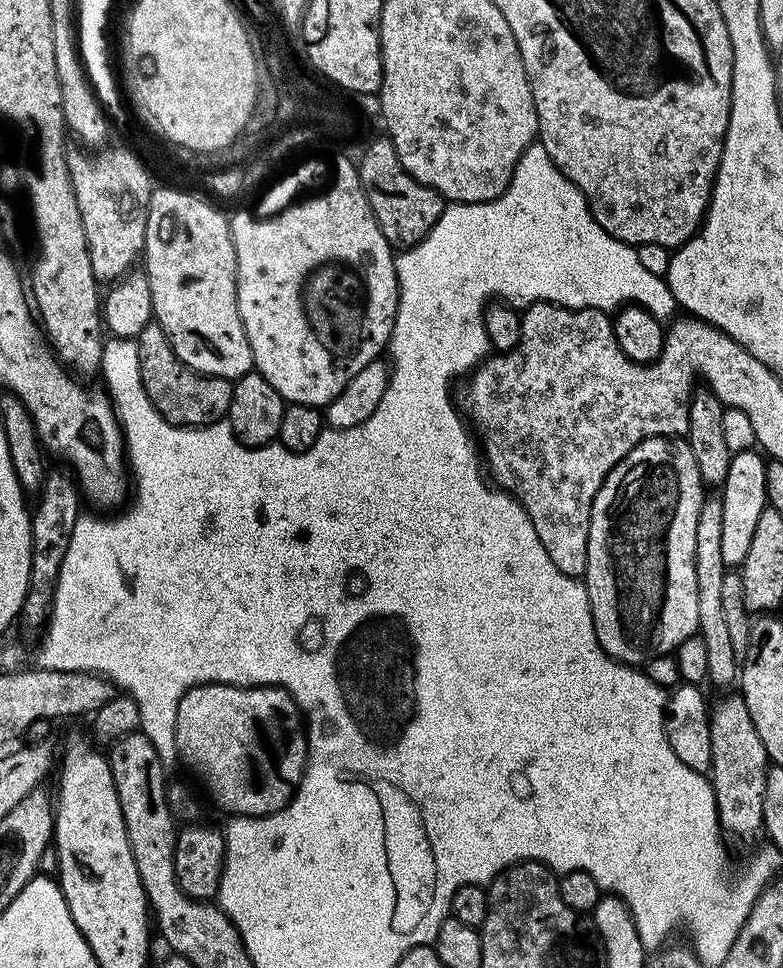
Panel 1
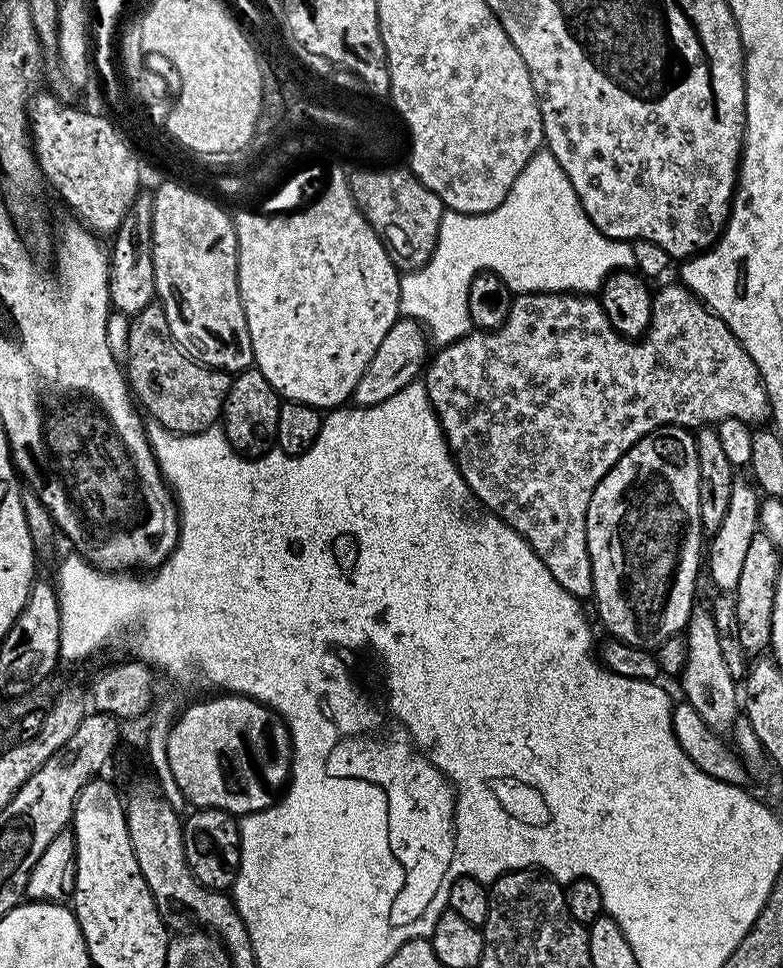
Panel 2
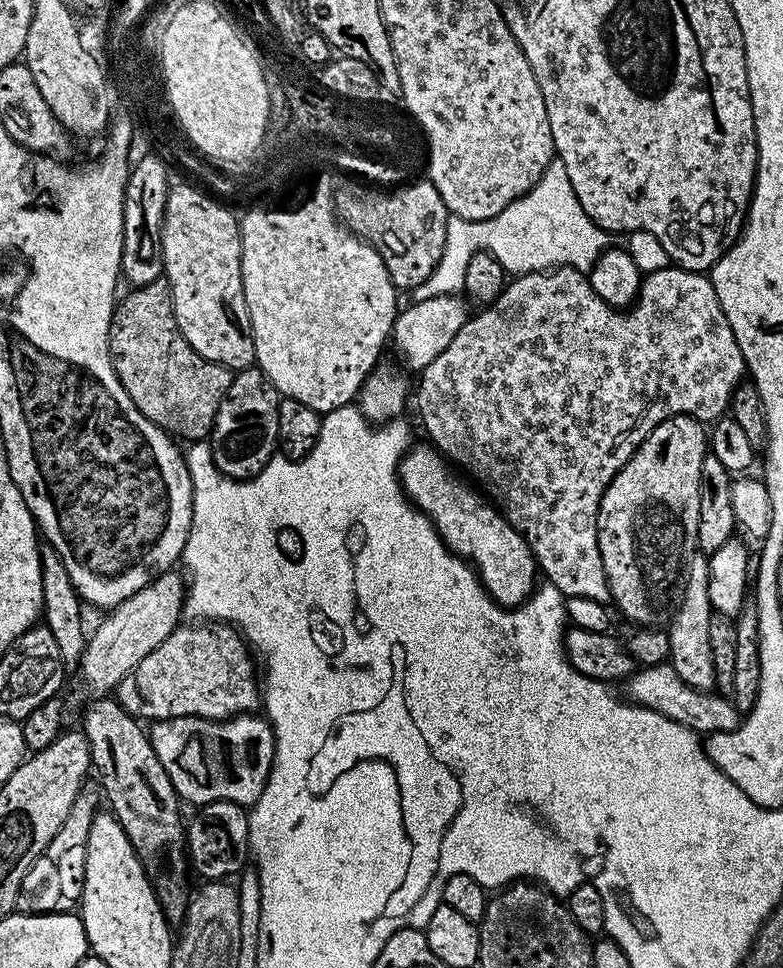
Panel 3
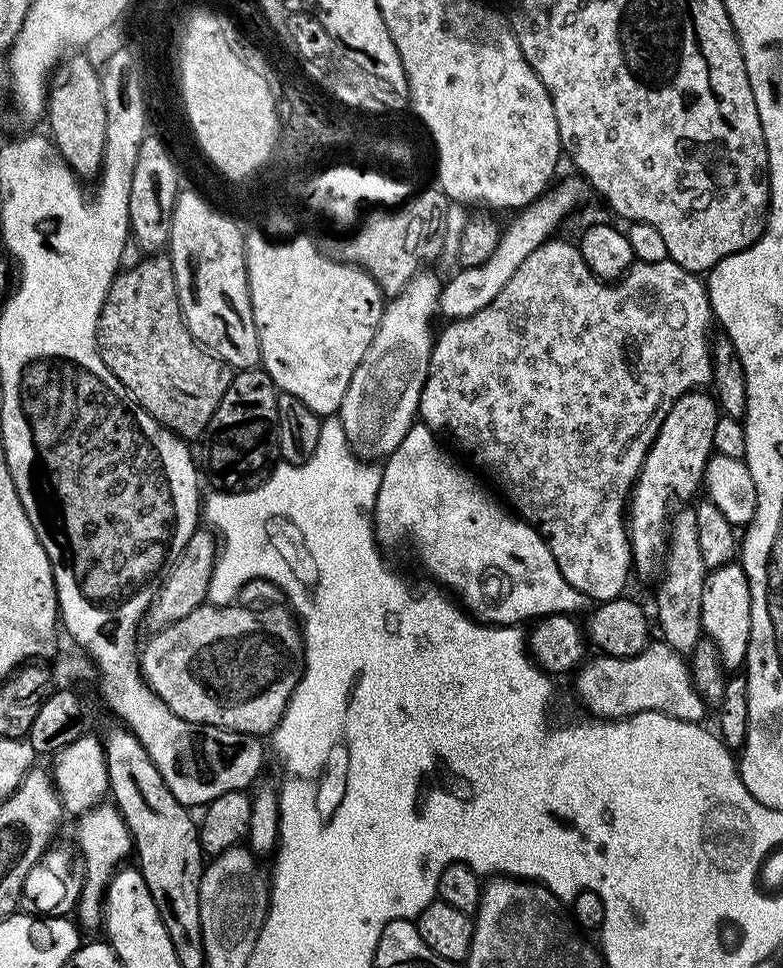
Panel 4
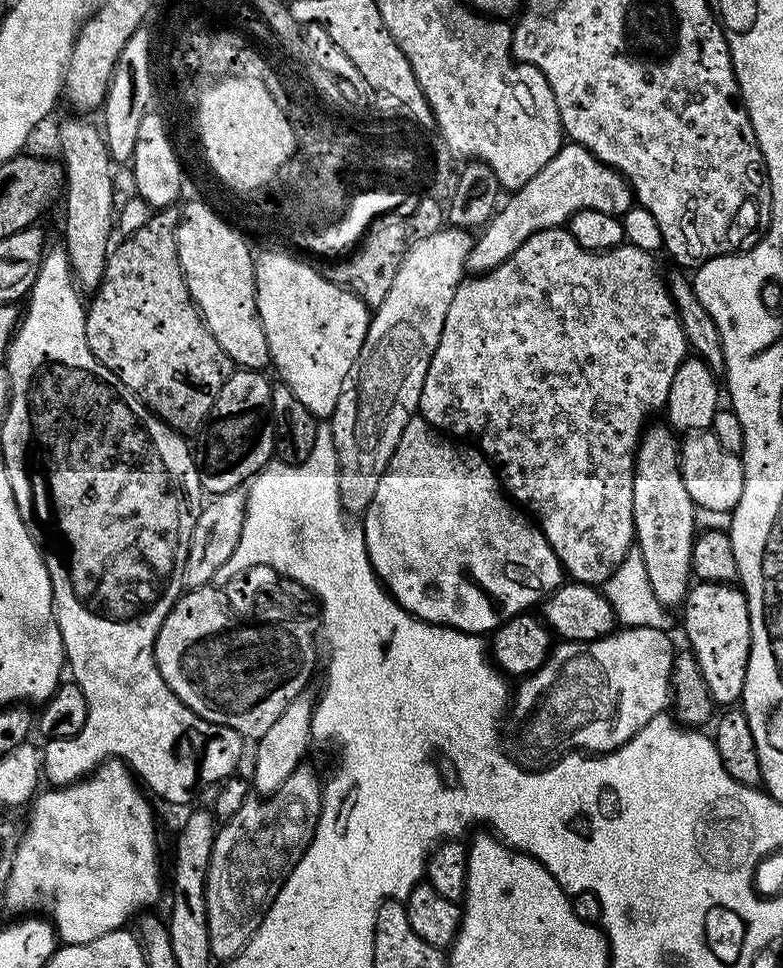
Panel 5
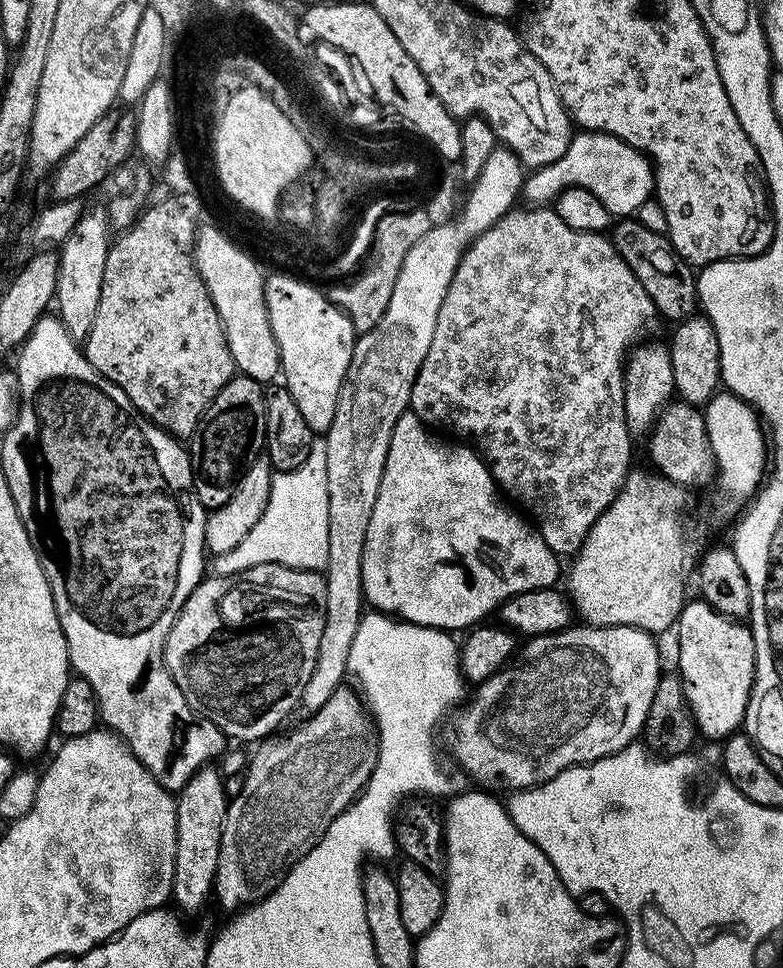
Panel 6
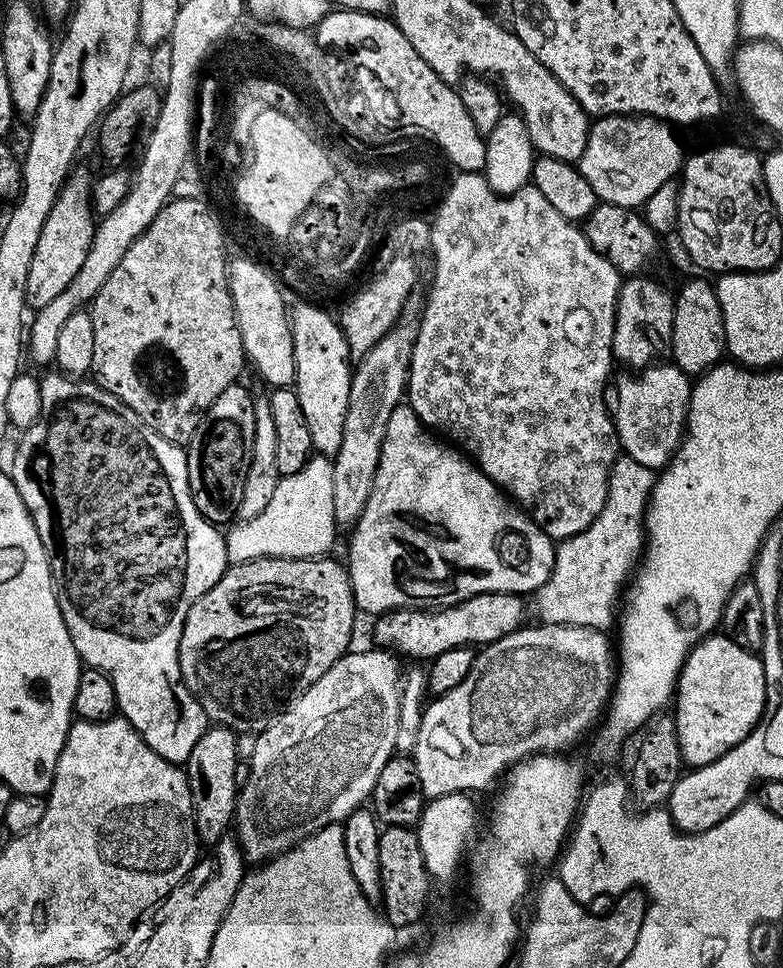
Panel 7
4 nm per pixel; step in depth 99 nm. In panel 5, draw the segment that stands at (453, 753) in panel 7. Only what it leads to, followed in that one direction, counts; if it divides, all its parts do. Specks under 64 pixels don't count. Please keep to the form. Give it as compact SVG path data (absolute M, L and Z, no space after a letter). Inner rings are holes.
M621 627L597 640L557 643L544 665L515 685L506 716L506 748L512 759L521 768L544 770L566 755L614 752L634 738L670 704L674 647L668 634L665 629Z

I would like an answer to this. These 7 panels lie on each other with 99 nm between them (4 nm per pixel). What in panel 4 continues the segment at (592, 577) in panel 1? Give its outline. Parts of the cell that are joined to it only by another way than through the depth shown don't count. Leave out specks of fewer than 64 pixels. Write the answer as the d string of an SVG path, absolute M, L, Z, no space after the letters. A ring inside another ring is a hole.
M697 390L679 396L674 406L670 406L670 414L666 414L656 441L637 471L636 483L632 485L626 505L626 527L628 541L632 544L632 567L635 575L644 580L655 581L661 575L666 521L673 511L672 503L675 500L688 502L696 487L697 490L701 487L704 468L714 452L714 426L718 426L721 415L715 399L707 391Z

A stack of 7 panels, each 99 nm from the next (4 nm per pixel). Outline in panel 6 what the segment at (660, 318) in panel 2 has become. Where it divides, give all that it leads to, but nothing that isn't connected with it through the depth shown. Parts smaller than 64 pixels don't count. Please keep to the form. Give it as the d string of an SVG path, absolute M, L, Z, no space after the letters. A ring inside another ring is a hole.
M528 206L525 209L525 212L507 212L498 223L473 240L464 252L458 270L446 290L446 298L442 298L442 310L438 310L438 322L434 326L430 350L426 350L426 358L422 362L418 378L414 378L410 411L418 414L420 421L428 425L429 429L445 428L456 435L453 437L457 441L469 445L484 461L501 493L508 498L513 496L517 500L515 503L529 517L533 516L531 519L534 521L535 531L539 532L546 546L550 546L557 557L568 558L583 546L590 528L614 502L633 467L634 438L628 432L624 413L624 366L630 349L641 339L640 331L658 320L658 313L650 294L642 290L642 282L634 278L634 270L626 266L607 235L570 230L570 226L566 226L566 222L558 218L555 207L552 206Z

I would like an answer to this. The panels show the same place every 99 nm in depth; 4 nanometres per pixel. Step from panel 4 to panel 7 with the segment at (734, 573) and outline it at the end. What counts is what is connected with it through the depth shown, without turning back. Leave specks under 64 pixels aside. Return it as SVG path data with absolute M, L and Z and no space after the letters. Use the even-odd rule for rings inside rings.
M713 634L699 640L684 660L678 673L674 693L674 719L676 738L680 747L680 759L692 768L701 768L726 754L738 742L745 740L760 723L766 707L766 682L764 681L764 661L755 651L738 646L729 636Z

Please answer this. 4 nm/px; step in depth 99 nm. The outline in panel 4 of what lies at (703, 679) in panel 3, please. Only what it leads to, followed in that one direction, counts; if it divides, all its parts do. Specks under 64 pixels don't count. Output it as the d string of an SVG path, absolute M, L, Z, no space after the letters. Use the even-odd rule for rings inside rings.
M684 506L681 508L684 509L680 513L677 511L671 517L670 527L666 532L666 555L662 560L662 575L658 580L660 589L656 592L656 616L654 612L654 620L655 623L656 620L660 623L660 632L664 635L661 636L663 643L668 644L678 653L690 654L697 642L702 639L700 611L702 610L702 586L704 585L706 569L702 562L702 554L698 551L698 522L696 521L696 513L691 507Z

